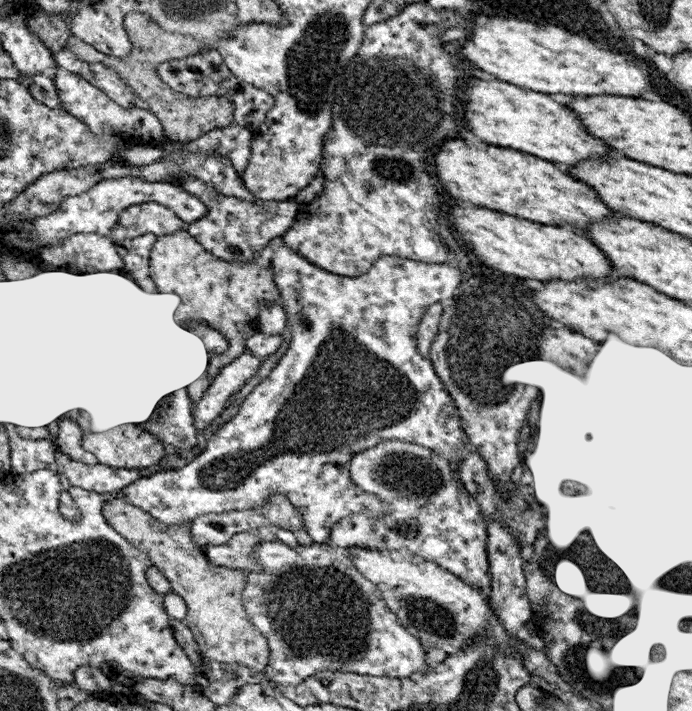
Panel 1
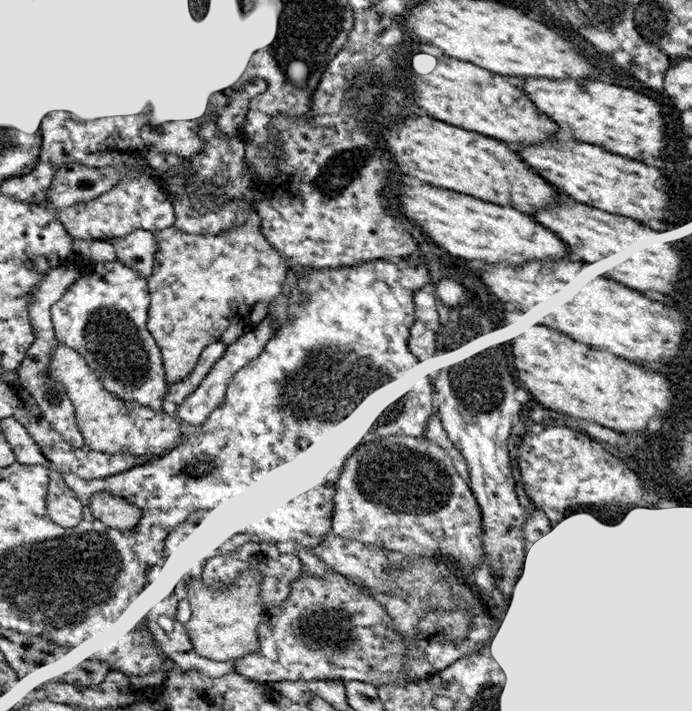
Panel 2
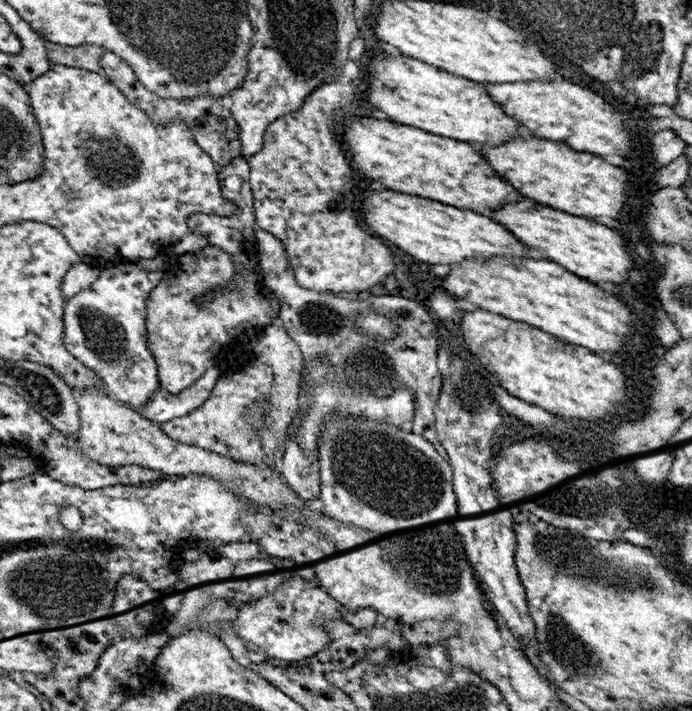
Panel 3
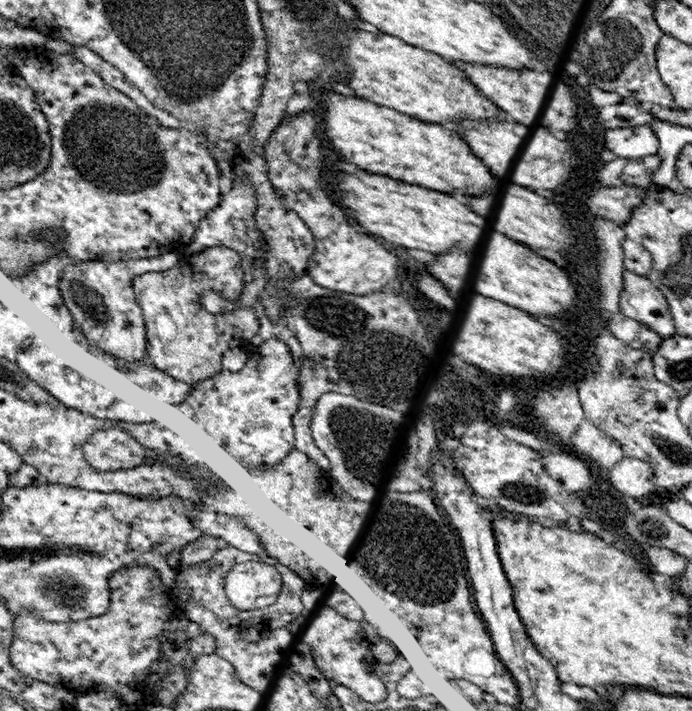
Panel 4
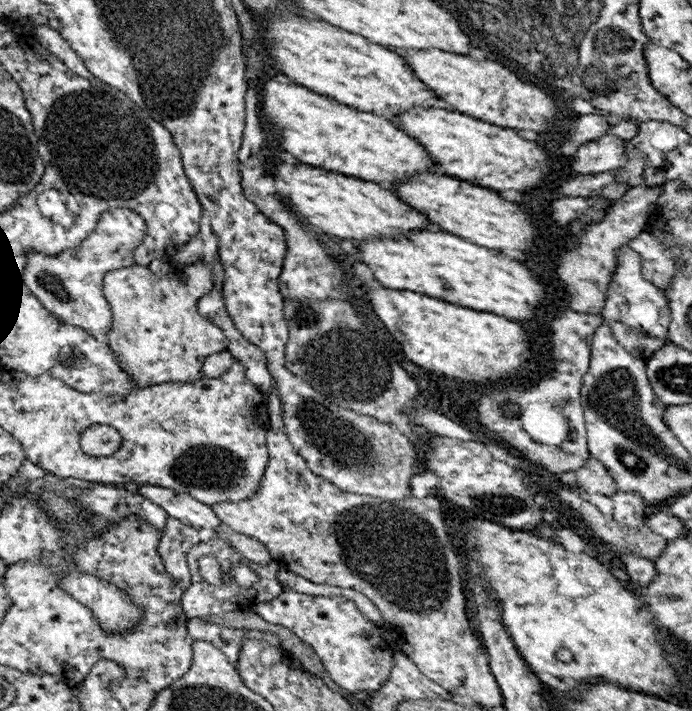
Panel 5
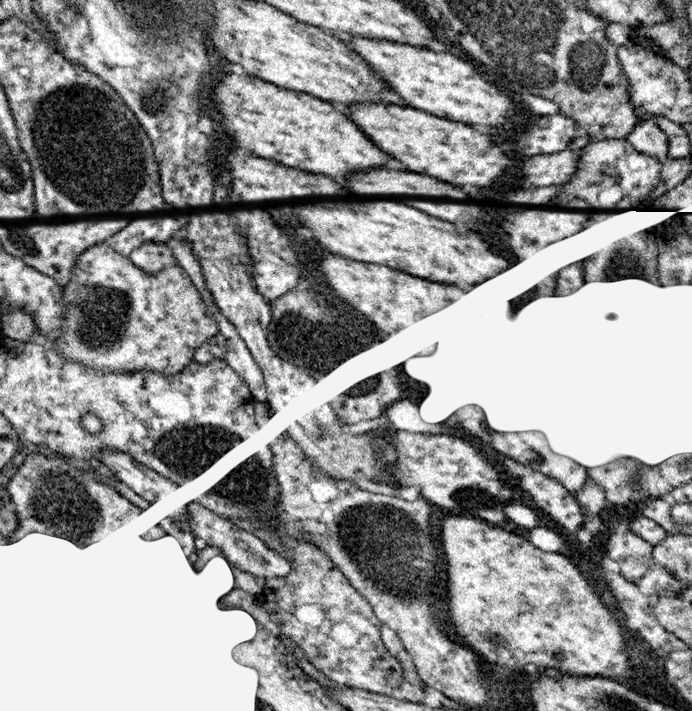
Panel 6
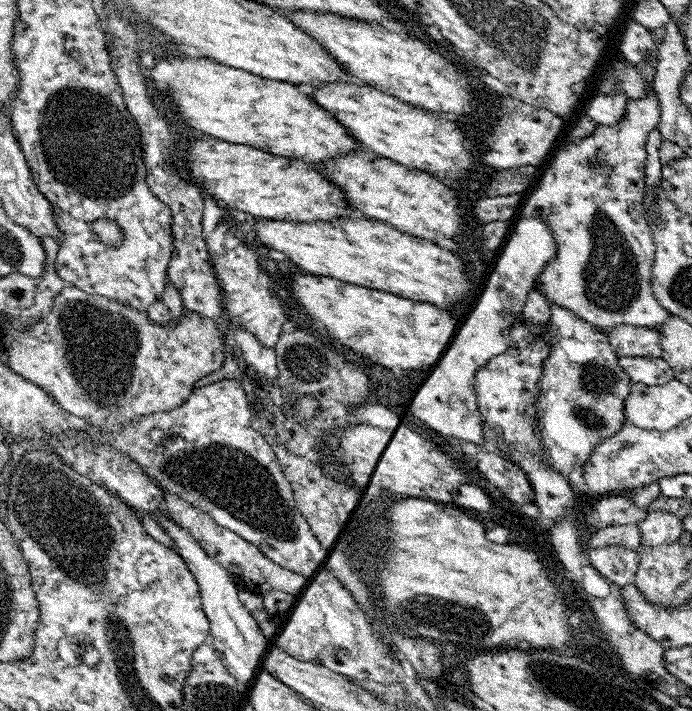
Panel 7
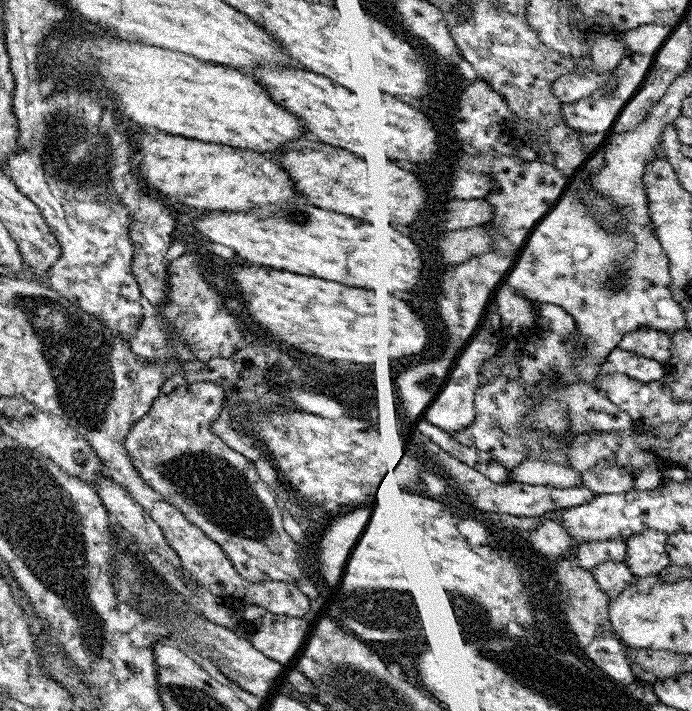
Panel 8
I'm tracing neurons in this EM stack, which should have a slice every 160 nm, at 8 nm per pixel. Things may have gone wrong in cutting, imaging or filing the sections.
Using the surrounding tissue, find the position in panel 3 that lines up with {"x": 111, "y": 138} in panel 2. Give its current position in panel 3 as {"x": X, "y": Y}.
{"x": 117, "y": 148}

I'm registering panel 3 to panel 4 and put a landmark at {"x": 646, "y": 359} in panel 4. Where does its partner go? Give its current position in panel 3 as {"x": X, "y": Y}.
{"x": 654, "y": 379}

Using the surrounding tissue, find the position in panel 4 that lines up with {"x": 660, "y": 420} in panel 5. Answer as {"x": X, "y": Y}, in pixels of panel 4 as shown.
{"x": 657, "y": 409}

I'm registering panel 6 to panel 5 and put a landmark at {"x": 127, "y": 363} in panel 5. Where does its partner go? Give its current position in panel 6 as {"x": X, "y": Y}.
{"x": 121, "y": 339}

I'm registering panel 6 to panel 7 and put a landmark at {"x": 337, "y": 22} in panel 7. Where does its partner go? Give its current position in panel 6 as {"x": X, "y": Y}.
{"x": 329, "y": 23}

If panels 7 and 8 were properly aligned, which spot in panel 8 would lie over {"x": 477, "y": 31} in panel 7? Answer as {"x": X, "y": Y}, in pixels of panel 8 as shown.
{"x": 487, "y": 27}

